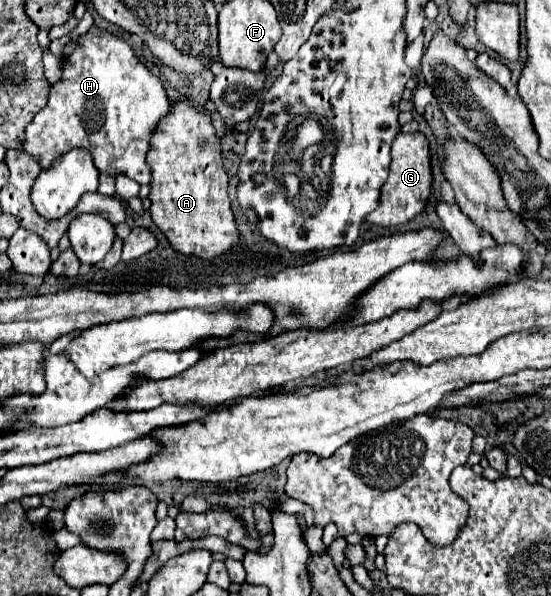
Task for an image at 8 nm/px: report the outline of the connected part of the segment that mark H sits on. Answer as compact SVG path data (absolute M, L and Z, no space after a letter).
M92 27L80 41L78 49L62 61L62 79L52 85L48 105L32 119L32 123L26 129L26 143L24 151L40 159L42 169L50 167L50 163L74 149L74 147L86 147L92 153L94 165L100 173L108 175L126 175L140 185L148 185L152 181L152 171L146 163L146 153L150 149L152 133L156 131L156 125L166 117L170 111L170 101L166 97L164 85L158 77L154 77L134 55L130 45L126 45L116 35Z

